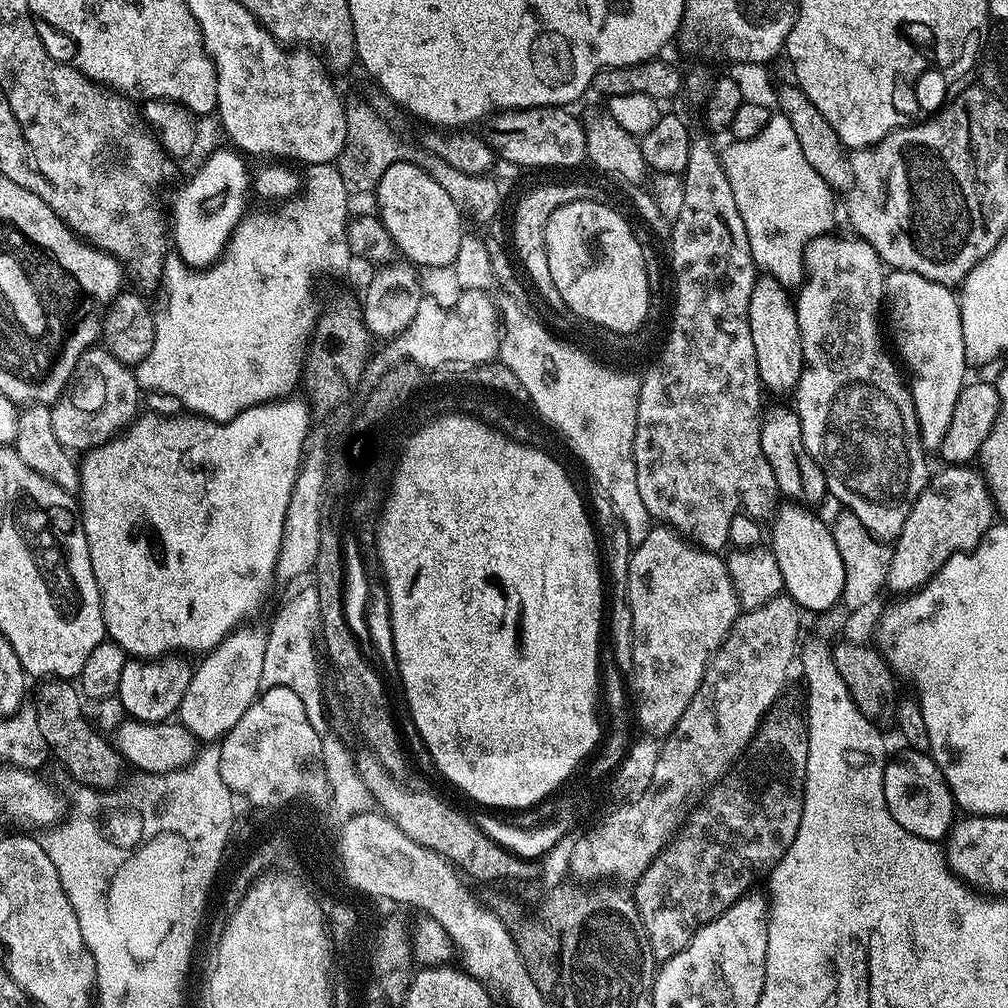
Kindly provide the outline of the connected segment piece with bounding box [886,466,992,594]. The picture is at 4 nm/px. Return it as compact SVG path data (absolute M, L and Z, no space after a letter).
M944 466L940 473L933 475L928 481L928 487L922 490L922 494L914 502L914 506L910 510L910 518L906 518L906 526L902 526L902 534L897 536L892 548L892 561L890 562L890 570L888 571L888 583L886 585L887 591L892 594L907 594L921 588L927 580L934 578L934 574L938 574L938 570L942 570L942 566L946 566L946 562L954 554L959 552L971 552L973 548L980 545L981 533L985 531L988 520L988 508L990 512L990 505L992 504L992 496L988 492L988 485L985 484L983 475L975 467L972 466Z

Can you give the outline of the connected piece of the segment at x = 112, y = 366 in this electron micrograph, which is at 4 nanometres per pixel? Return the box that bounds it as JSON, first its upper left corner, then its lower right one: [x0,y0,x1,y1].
[50,346,142,454]

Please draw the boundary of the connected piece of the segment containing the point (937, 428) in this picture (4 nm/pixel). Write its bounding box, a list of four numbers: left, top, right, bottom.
[884,270,970,450]

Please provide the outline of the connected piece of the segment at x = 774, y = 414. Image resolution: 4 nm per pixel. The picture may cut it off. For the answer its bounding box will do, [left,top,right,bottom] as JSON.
[760,404,829,506]

